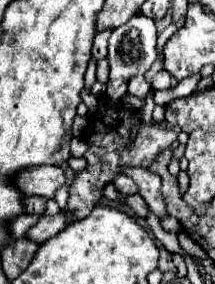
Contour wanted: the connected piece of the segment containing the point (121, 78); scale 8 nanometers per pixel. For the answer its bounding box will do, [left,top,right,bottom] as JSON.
[100,16,157,108]

